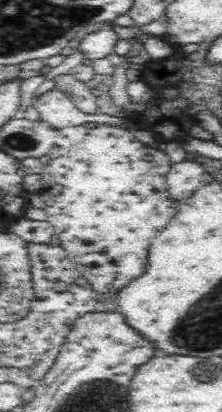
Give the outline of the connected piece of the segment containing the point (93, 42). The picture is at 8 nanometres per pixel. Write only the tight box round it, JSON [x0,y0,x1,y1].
[78,26,121,62]

